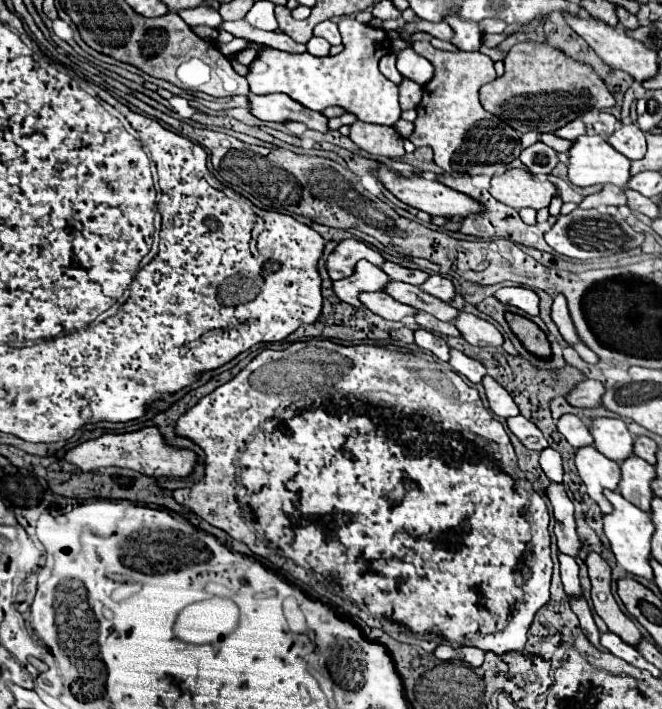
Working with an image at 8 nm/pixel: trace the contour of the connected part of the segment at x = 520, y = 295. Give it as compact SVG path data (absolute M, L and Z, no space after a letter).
M505 286L505 288L497 290L495 296L501 302L505 302L505 304L521 308L529 316L537 316L539 314L539 296L531 288L525 288L525 286Z

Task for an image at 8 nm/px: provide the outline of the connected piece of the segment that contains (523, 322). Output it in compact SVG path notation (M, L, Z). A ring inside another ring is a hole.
M505 312L505 318L507 318L507 324L513 330L513 334L525 344L525 348L529 352L533 352L535 356L541 356L541 358L549 358L551 356L551 348L549 348L547 336L535 322L531 322L525 316L513 314L513 312Z

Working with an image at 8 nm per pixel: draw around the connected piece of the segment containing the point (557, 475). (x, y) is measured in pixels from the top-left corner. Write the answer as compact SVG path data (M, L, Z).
M543 448L543 452L539 452L539 464L541 464L543 472L549 476L549 480L563 482L561 456L559 456L557 450L553 450L553 448Z

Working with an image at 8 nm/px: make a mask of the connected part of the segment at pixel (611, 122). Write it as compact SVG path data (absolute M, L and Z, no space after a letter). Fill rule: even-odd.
M601 112L599 114L599 122L597 124L593 124L593 128L595 128L595 132L605 132L605 134L611 134L611 132L615 132L617 130L617 126L619 126L619 122L617 122L617 118L613 116L613 114L609 114L609 112Z

